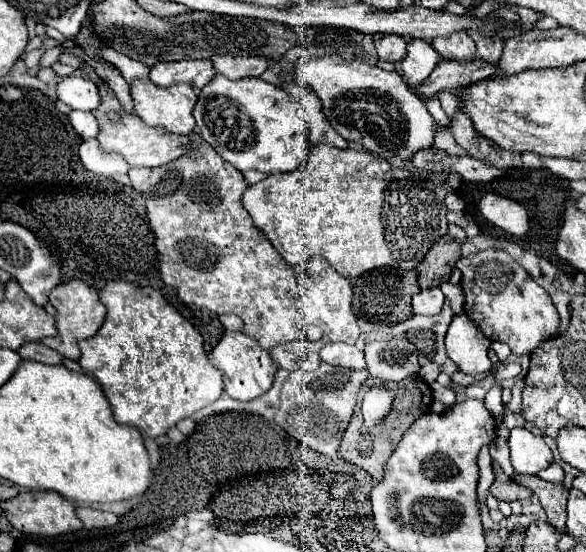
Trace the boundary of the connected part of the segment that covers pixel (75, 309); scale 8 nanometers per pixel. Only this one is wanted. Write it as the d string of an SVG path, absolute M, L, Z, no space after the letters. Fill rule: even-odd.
M69 280L59 284L57 288L53 288L53 292L49 294L49 302L53 304L53 308L57 310L57 336L53 338L45 338L45 346L57 350L59 354L63 354L69 360L77 360L79 358L79 340L83 338L91 338L97 334L97 330L101 328L101 324L105 322L105 306L99 300L99 294L95 288L87 286L83 280Z

